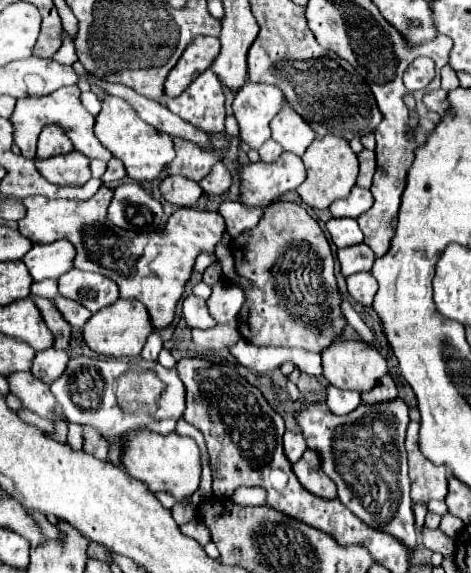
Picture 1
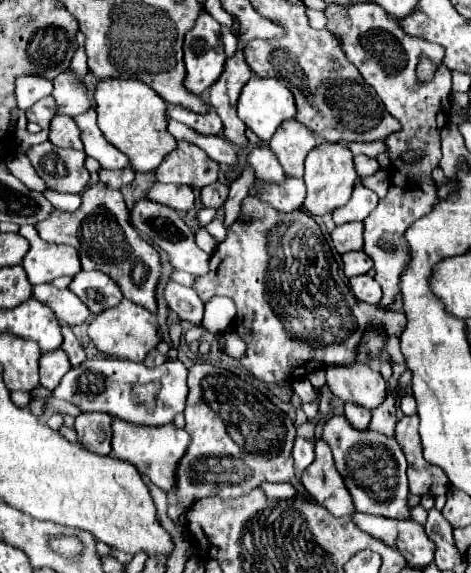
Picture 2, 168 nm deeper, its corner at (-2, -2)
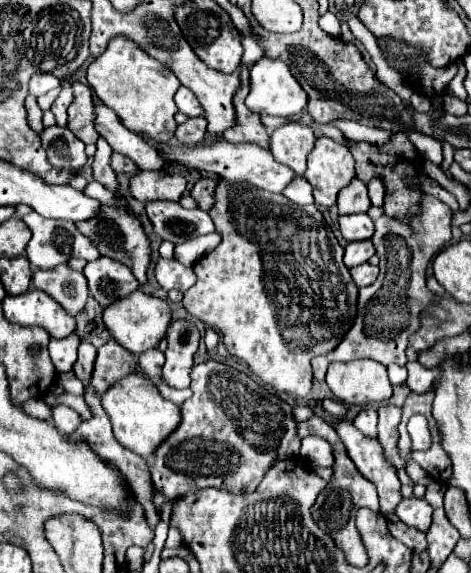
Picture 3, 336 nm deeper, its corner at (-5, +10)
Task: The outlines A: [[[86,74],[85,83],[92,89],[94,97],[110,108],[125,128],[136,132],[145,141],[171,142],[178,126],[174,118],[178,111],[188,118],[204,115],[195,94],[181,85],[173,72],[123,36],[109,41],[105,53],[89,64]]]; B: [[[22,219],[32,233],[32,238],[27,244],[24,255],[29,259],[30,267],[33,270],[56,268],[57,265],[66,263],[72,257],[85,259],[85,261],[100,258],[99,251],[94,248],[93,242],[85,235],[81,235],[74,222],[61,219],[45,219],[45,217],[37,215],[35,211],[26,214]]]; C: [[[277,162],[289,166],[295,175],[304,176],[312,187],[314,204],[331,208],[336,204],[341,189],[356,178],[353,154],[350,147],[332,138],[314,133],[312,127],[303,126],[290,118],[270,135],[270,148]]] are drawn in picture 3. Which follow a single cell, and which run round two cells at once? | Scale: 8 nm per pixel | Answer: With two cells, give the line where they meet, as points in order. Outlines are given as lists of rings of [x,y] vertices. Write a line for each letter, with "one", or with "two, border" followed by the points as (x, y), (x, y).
A: two, border (182, 85), (173, 95), (173, 101), (178, 110)
B: one
C: two, border (317, 135), (307, 154), (306, 168), (302, 175)

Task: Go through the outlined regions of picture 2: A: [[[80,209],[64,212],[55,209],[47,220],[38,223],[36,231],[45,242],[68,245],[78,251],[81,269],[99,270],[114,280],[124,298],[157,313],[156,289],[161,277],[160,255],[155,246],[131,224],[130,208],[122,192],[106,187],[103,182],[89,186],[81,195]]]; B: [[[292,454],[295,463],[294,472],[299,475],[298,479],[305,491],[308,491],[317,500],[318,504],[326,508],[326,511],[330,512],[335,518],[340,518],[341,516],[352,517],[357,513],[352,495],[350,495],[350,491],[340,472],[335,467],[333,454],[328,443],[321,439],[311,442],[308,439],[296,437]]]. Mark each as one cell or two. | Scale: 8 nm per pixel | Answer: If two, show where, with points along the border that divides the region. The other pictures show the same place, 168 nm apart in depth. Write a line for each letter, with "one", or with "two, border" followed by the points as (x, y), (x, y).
A: one
B: two, border (315, 442), (313, 460), (298, 474)

